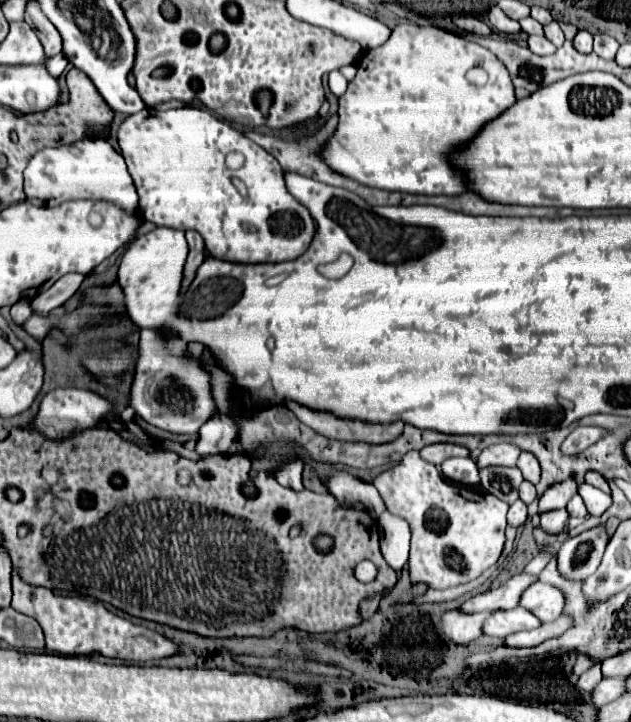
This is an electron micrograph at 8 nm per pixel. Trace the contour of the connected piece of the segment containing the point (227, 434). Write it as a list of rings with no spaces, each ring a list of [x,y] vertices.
[[[217,412],[199,430],[197,454],[201,454],[201,456],[227,454],[229,448],[231,448],[231,444],[237,438],[239,438],[239,426],[237,426],[237,422],[231,416]]]

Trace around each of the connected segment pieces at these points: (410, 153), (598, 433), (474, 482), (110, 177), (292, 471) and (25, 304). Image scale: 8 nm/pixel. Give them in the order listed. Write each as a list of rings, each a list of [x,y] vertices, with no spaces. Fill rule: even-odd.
[[[401,22],[383,46],[363,54],[357,64],[357,76],[349,82],[347,92],[339,96],[339,124],[319,150],[319,156],[333,172],[371,188],[429,196],[463,194],[467,186],[461,172],[451,168],[449,154],[459,142],[471,140],[485,122],[497,118],[515,100],[507,68],[487,48],[435,26],[423,28]],[[477,72],[483,72],[485,78],[477,80]]]
[[[577,426],[561,444],[561,452],[565,456],[573,456],[583,452],[585,448],[589,448],[591,444],[595,444],[601,436],[605,436],[605,432],[601,428],[595,426]]]
[[[449,458],[443,462],[441,472],[445,478],[463,486],[479,486],[479,468],[471,458]]]
[[[83,138],[71,146],[43,148],[25,168],[25,194],[29,202],[49,204],[67,200],[109,200],[127,212],[137,212],[137,192],[121,154],[107,140]]]
[[[297,460],[297,462],[289,462],[285,466],[281,466],[279,470],[275,470],[275,478],[281,486],[285,488],[291,488],[291,490],[303,490],[303,482],[301,482],[301,472],[303,472],[303,464]]]
[[[22,298],[10,309],[10,315],[15,324],[21,326],[32,314],[31,301],[28,298]]]

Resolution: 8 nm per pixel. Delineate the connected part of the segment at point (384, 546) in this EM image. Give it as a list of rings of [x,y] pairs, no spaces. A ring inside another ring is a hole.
[[[383,512],[379,524],[383,526],[379,538],[379,548],[383,552],[383,558],[395,572],[401,572],[409,556],[409,538],[411,538],[409,524],[403,518],[393,516],[389,512]]]

